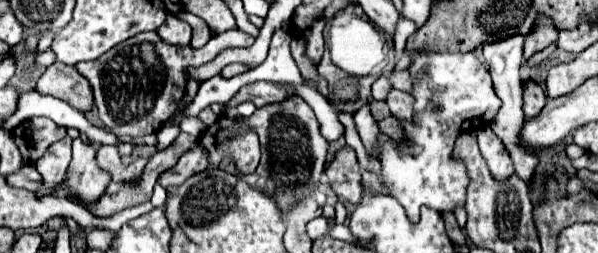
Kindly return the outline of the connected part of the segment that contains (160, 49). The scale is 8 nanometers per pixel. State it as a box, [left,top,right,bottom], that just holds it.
[76,28,254,138]

